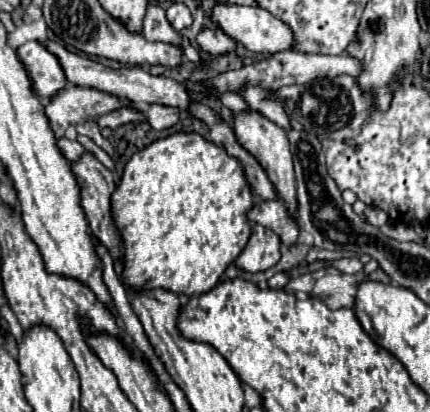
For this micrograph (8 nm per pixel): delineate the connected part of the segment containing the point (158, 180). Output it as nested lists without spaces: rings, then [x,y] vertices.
[[[197,132],[171,134],[133,154],[111,196],[113,222],[123,242],[123,286],[137,288],[141,292],[165,288],[187,296],[209,292],[251,236],[247,212],[253,202],[255,200],[241,164],[229,156],[225,148],[207,142]]]

